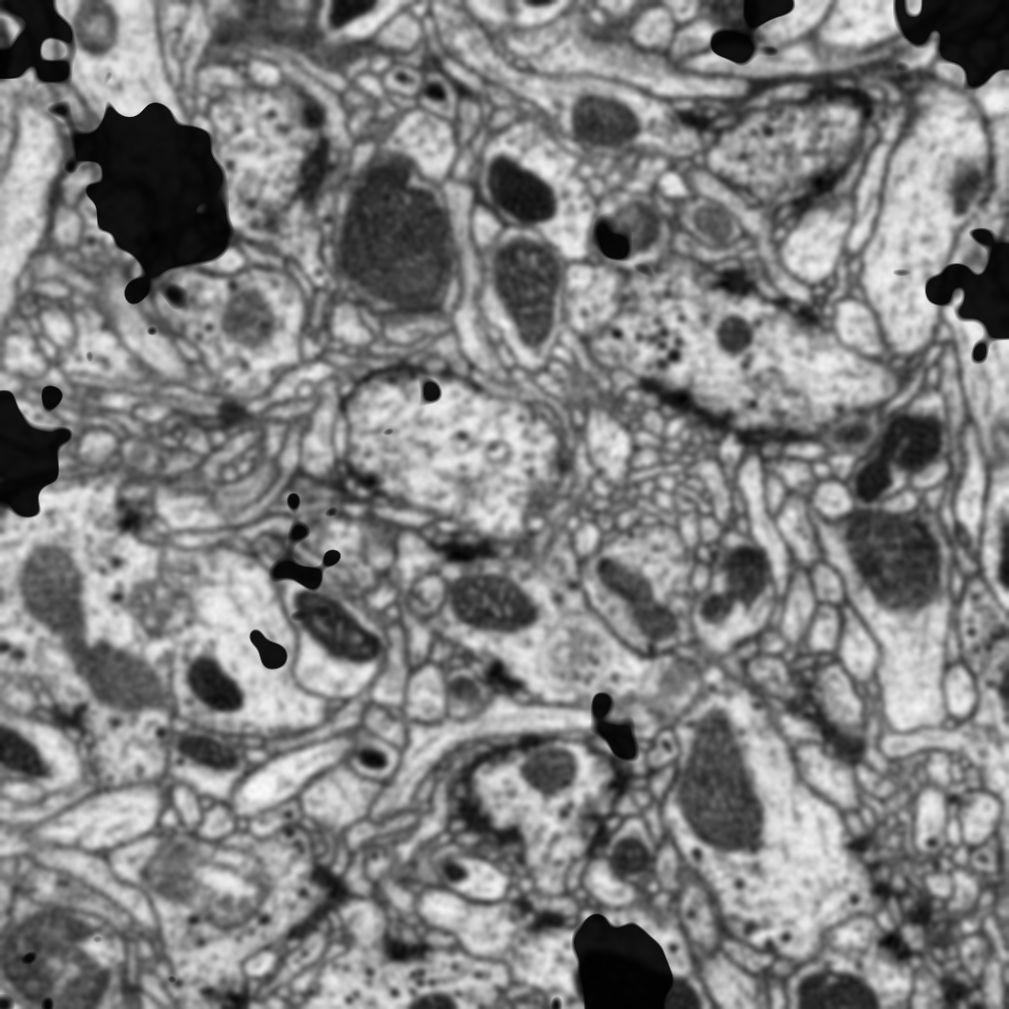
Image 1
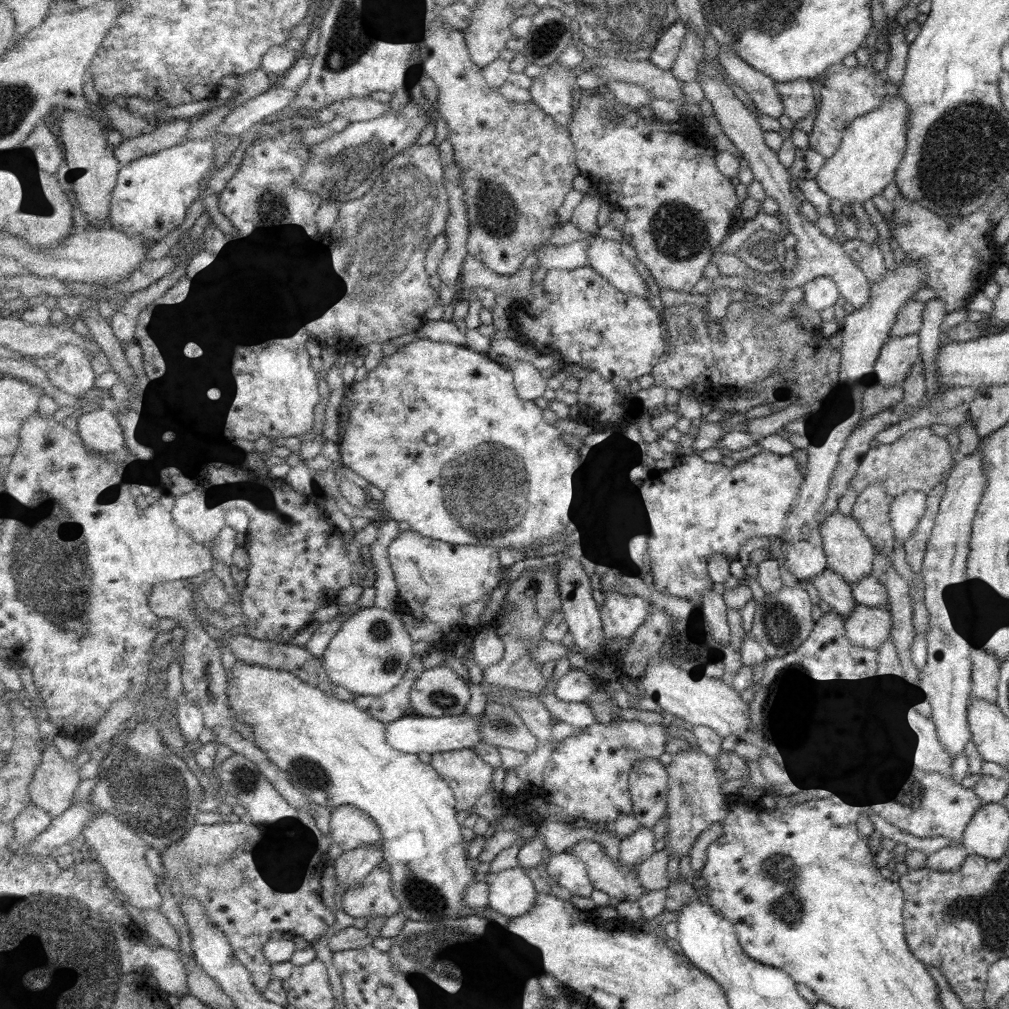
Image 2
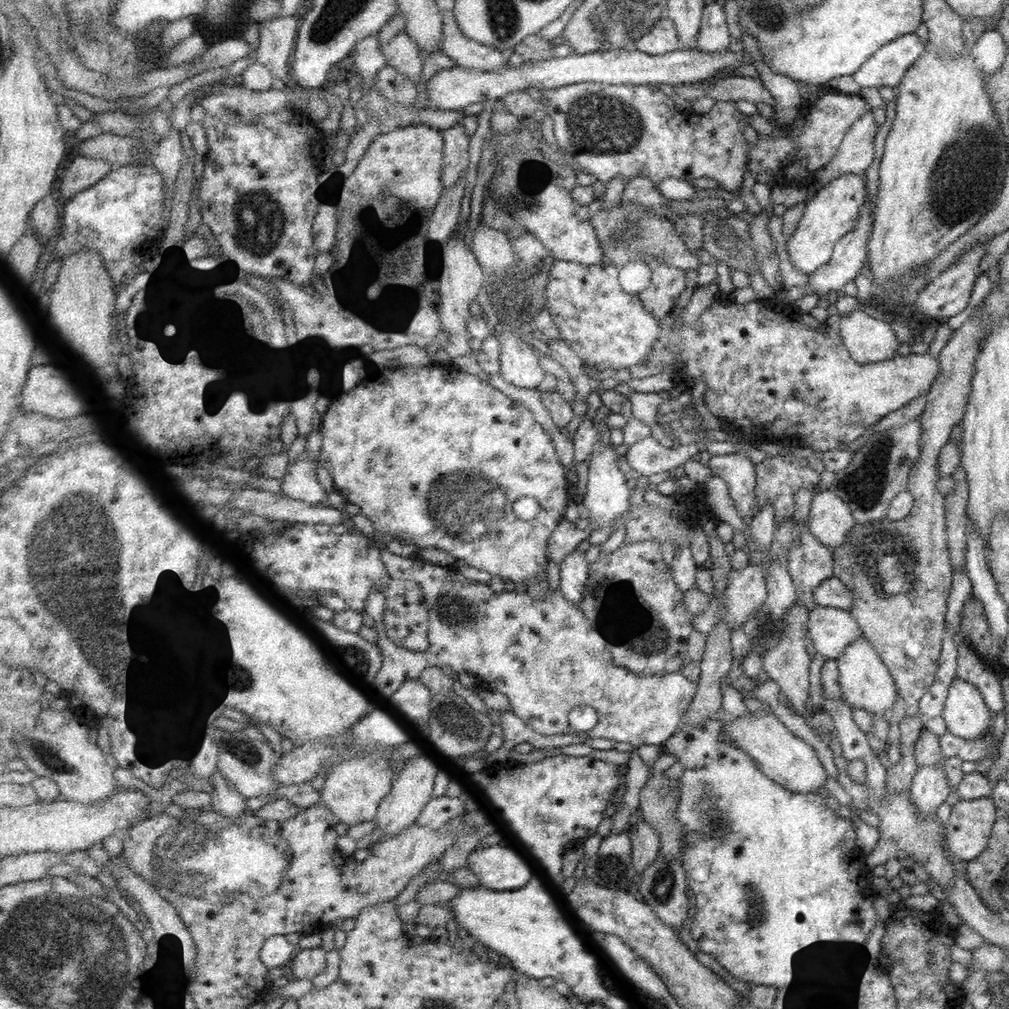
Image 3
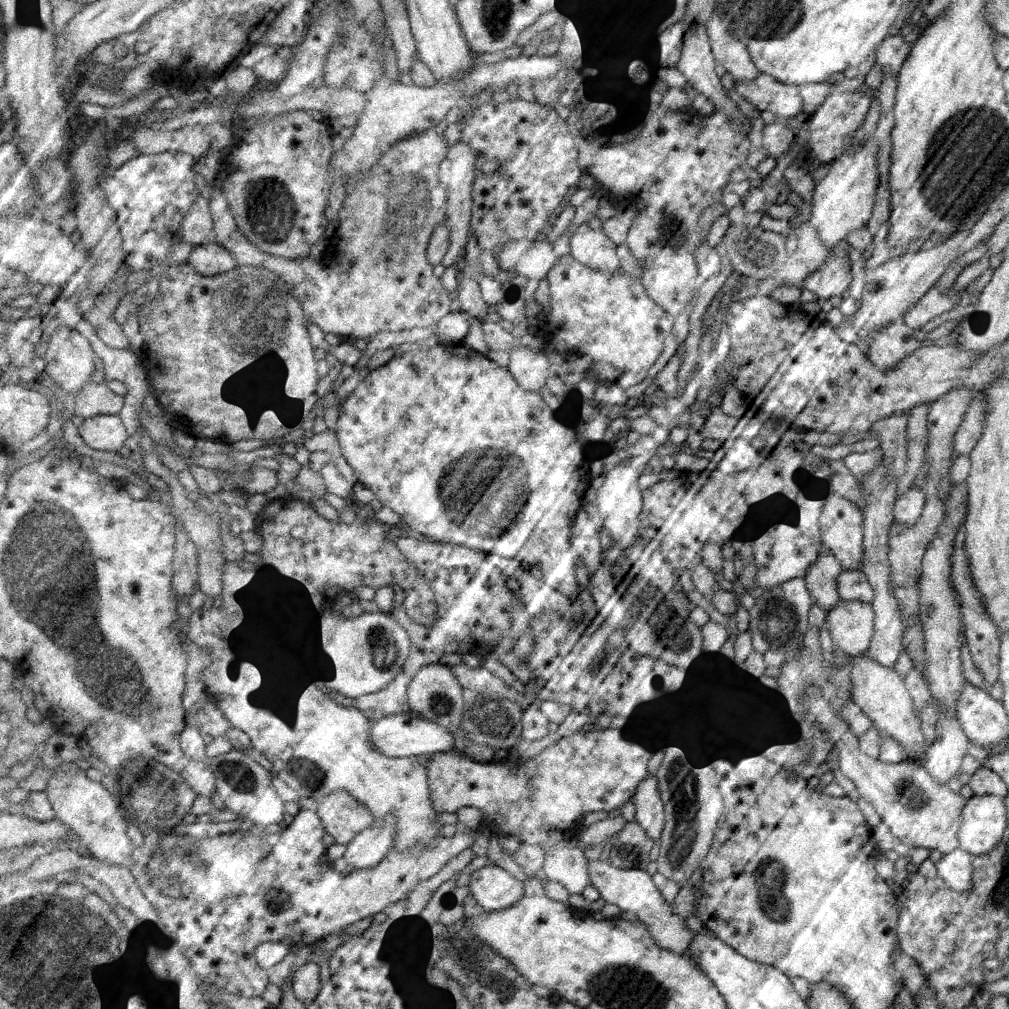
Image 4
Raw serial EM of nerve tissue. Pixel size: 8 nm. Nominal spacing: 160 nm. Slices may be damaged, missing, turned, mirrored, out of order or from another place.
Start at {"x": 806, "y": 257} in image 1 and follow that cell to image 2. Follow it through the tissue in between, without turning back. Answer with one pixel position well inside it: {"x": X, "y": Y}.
{"x": 872, "y": 146}

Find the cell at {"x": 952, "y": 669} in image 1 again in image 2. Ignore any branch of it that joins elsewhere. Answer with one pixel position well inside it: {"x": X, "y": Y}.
{"x": 997, "y": 741}

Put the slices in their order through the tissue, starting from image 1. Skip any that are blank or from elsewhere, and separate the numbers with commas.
1, 3, 4, 2

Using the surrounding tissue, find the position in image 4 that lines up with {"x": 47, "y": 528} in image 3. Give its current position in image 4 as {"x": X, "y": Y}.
{"x": 23, "y": 548}

